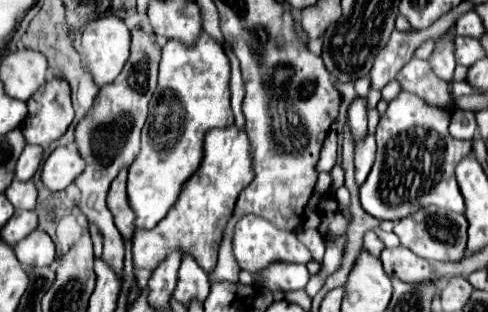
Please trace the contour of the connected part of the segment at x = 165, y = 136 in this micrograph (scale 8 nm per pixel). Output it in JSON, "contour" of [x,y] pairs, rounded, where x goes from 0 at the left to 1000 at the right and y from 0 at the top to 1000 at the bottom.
{"contour":[[[414,106],[398,151],[377,151],[365,131],[344,131],[332,151],[324,279],[307,317],[307,362],[291,420],[291,484],[262,554],[262,638],[279,683],[279,728],[320,728],[365,644],[373,593],[418,510],[422,420],[480,394],[467,266],[471,196],[426,106]]]}

